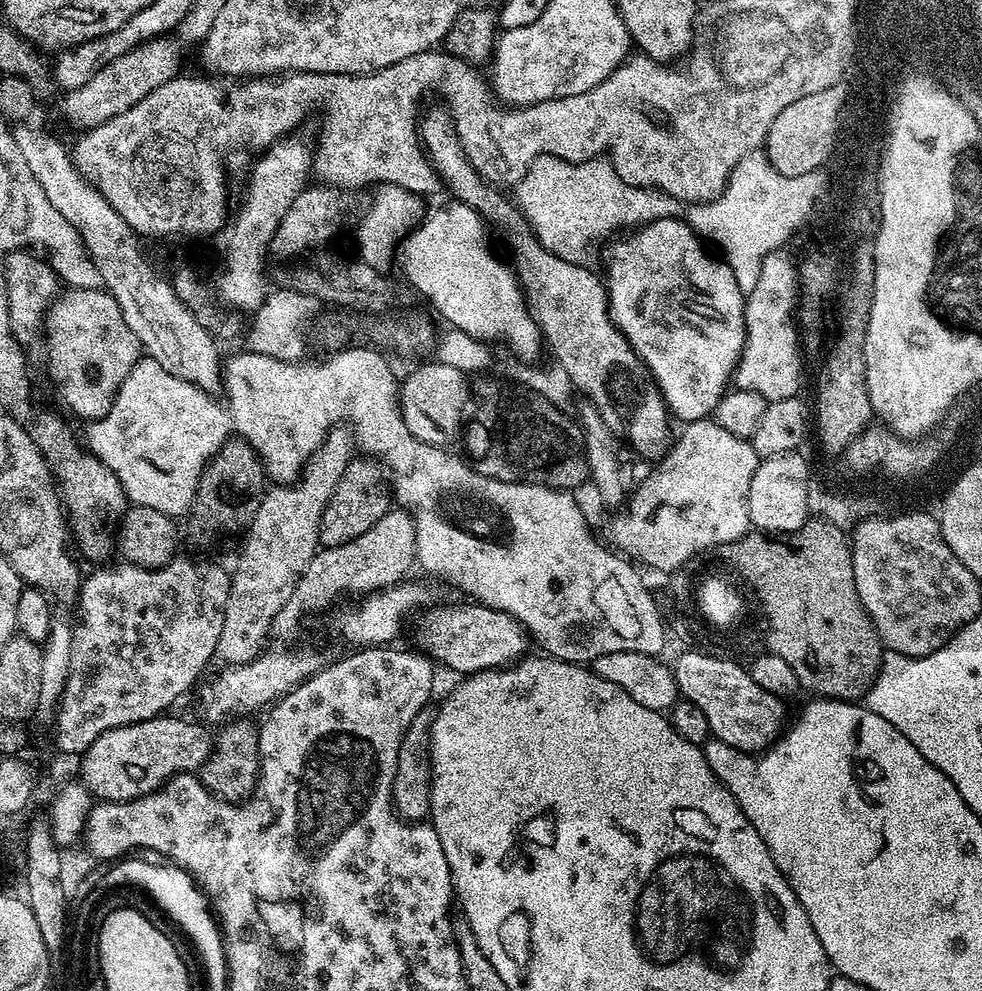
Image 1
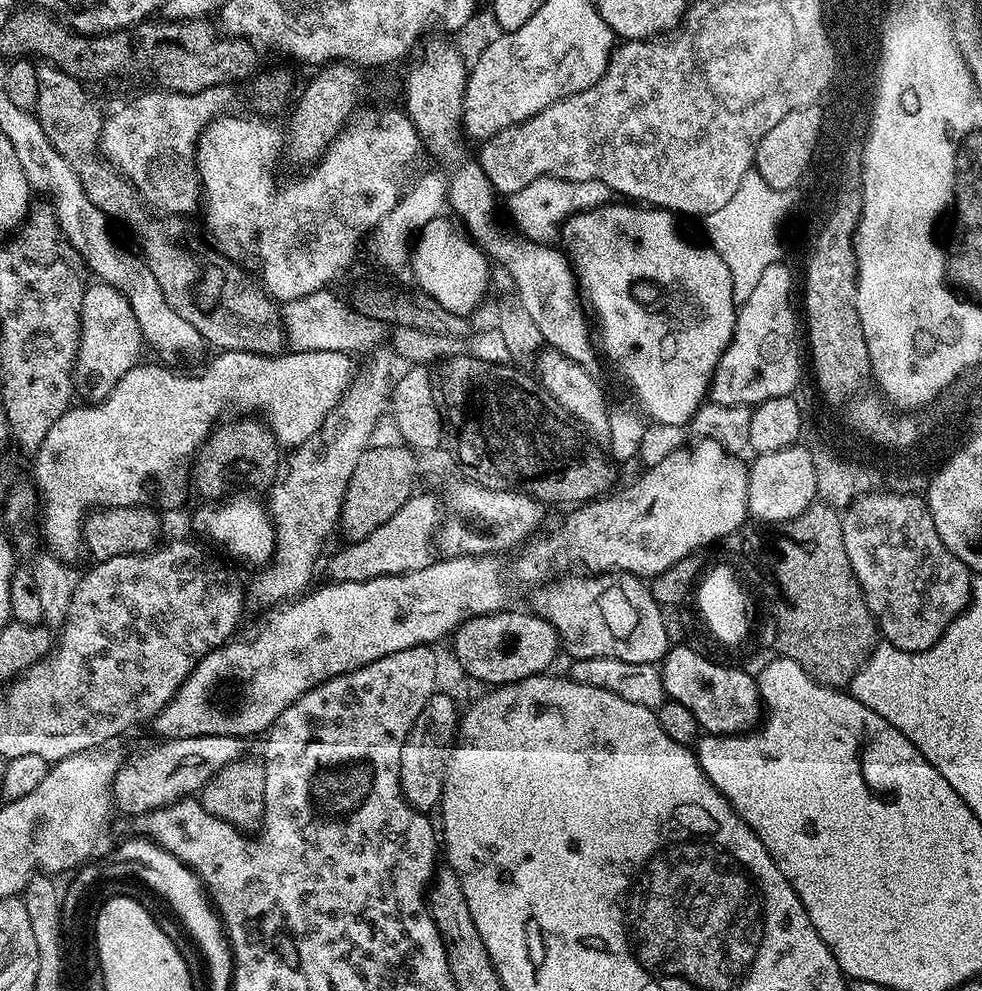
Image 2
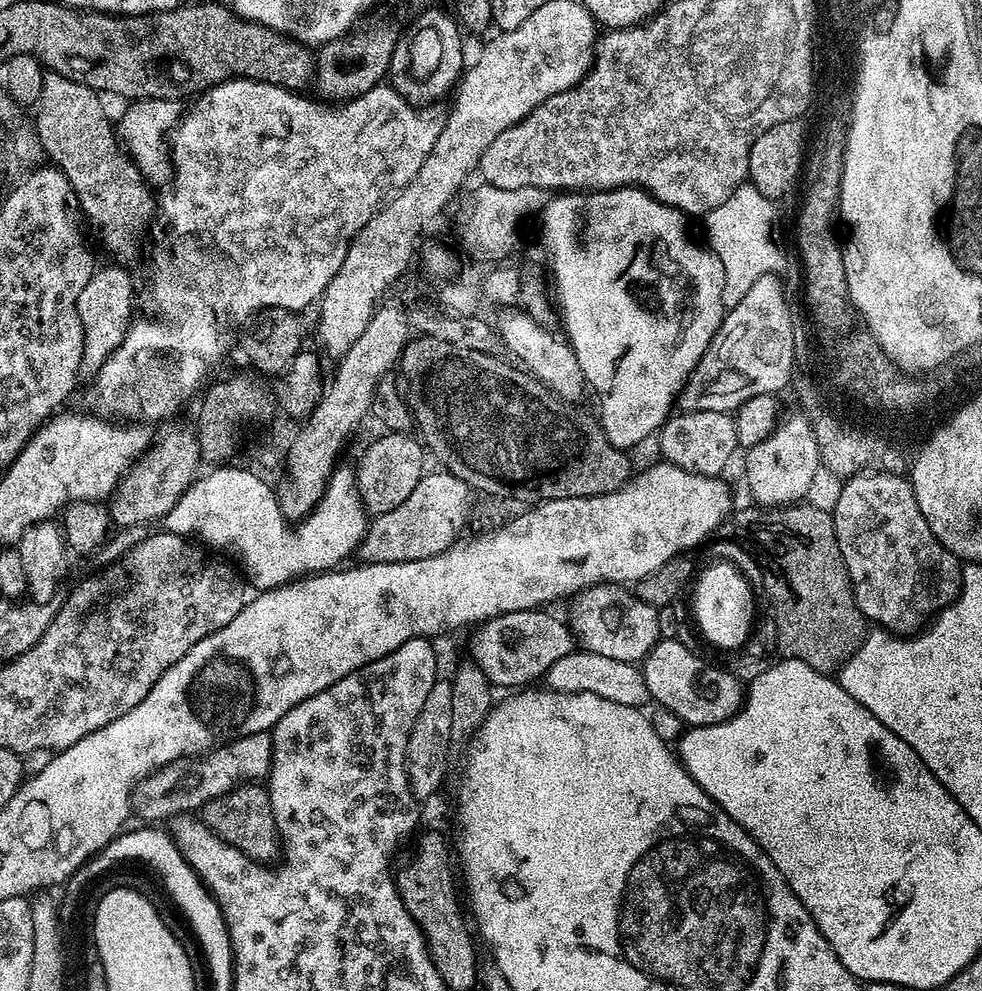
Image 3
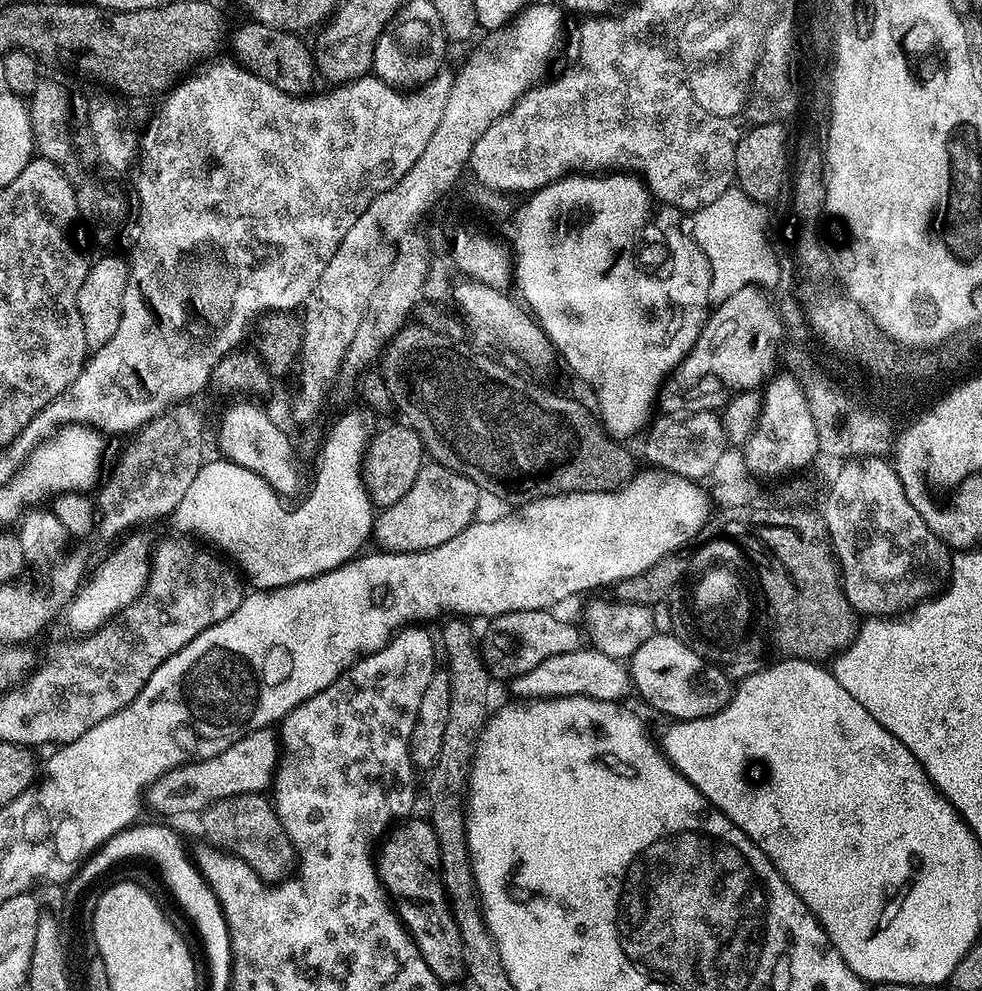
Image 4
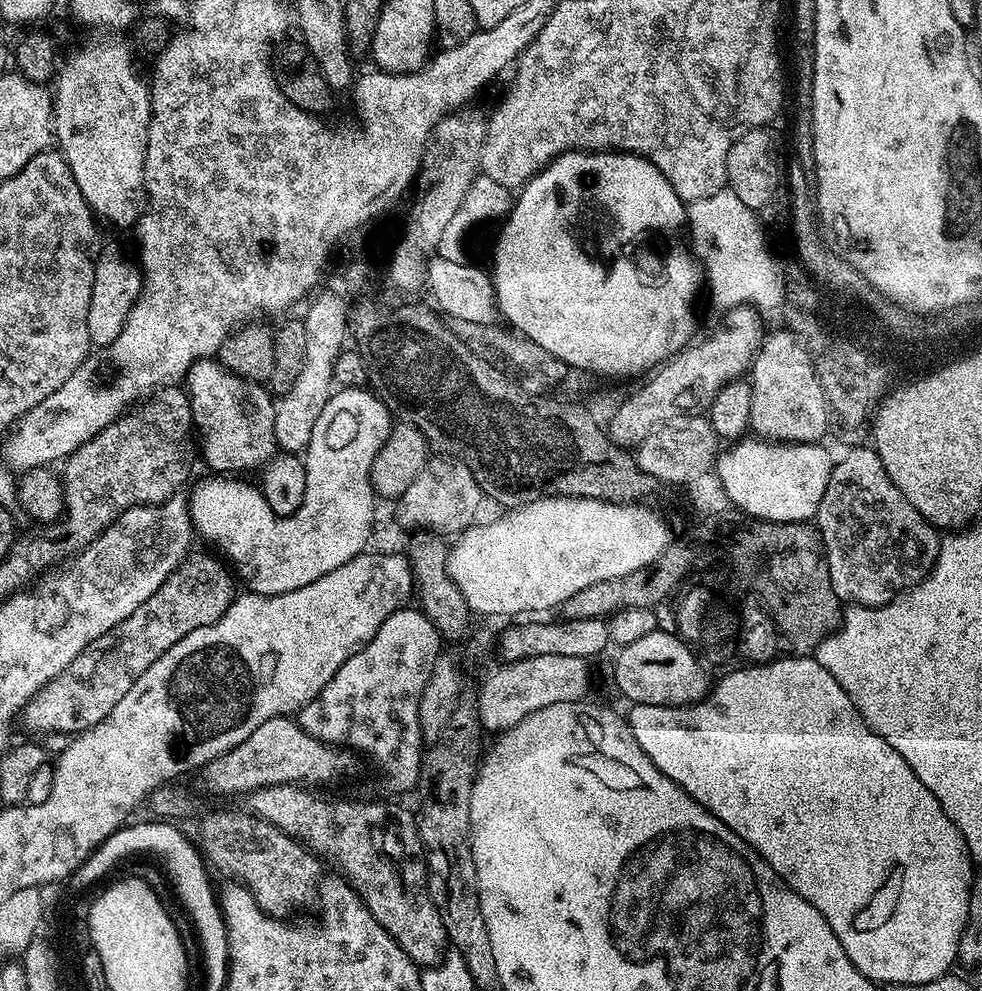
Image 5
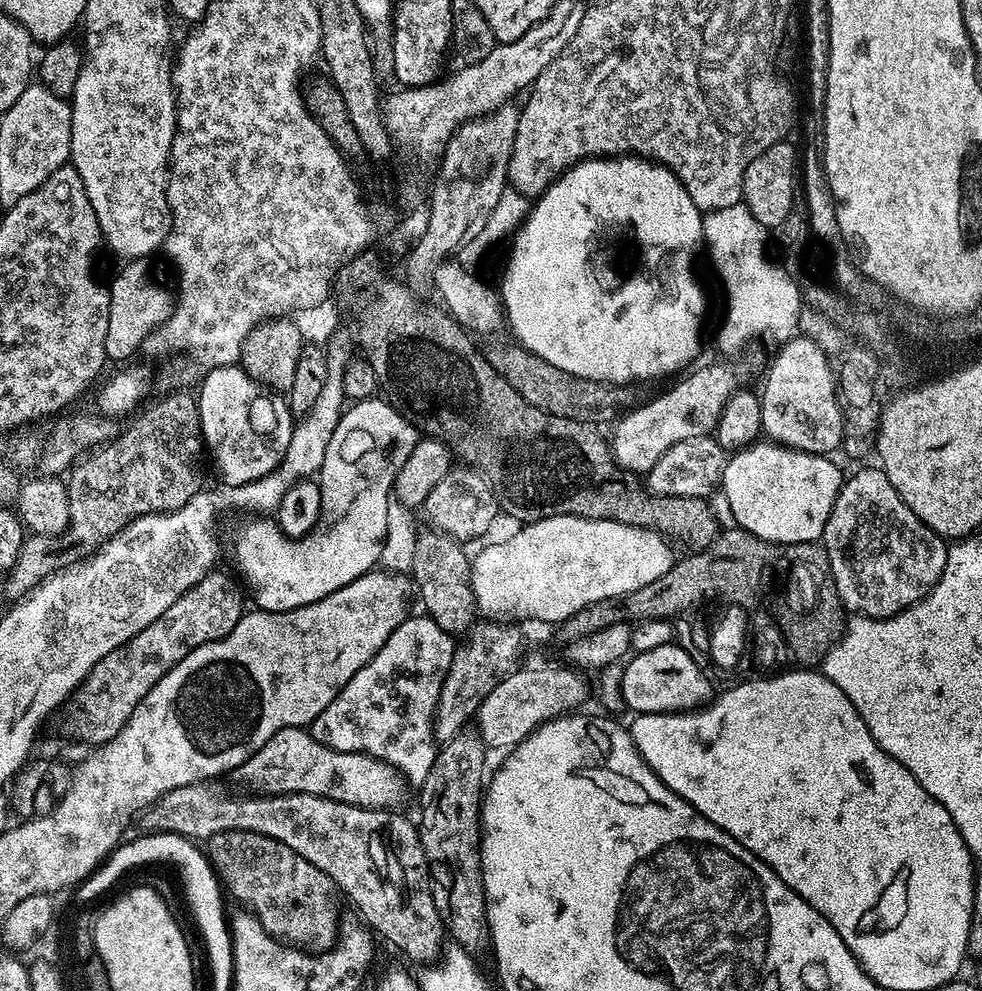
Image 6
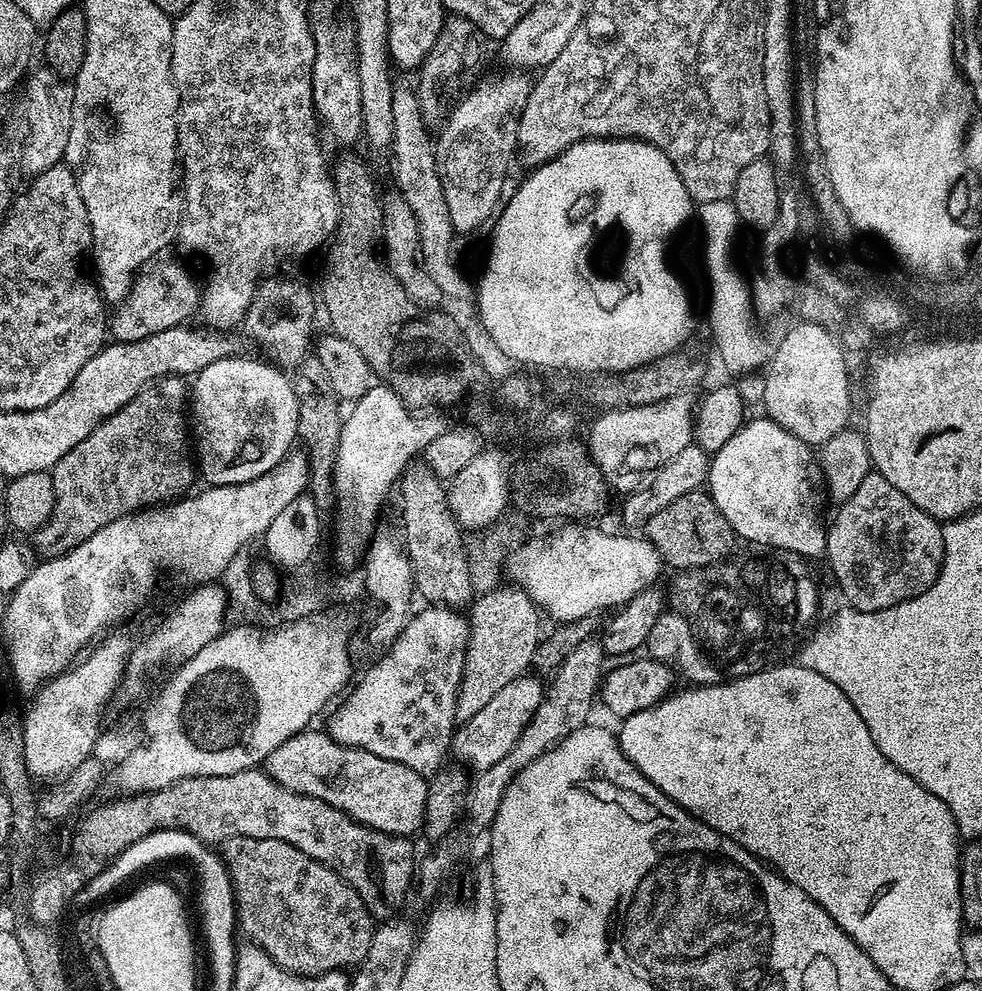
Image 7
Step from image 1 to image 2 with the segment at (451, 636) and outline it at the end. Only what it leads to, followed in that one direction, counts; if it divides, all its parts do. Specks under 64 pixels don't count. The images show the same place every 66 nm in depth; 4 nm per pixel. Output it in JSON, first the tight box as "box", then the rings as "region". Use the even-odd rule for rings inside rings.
{"box":[451,610,562,686],"region":[[[531,610],[512,611],[470,616],[451,637],[456,660],[464,667],[465,674],[481,680],[484,686],[509,684],[547,673],[556,660],[556,651],[561,651],[562,641],[554,626]]]}

